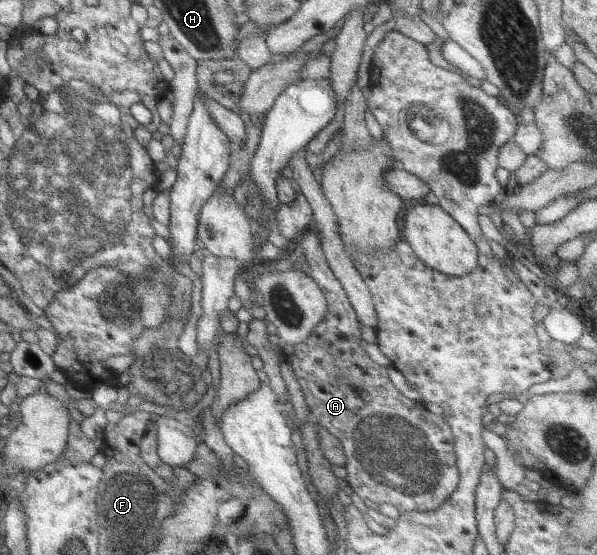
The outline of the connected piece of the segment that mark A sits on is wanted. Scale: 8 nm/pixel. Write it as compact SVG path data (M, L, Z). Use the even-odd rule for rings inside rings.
M314 232L301 235L294 243L302 247L301 258L308 262L309 277L323 292L327 311L304 342L287 344L280 348L281 358L290 365L312 420L339 440L345 458L344 487L362 501L369 500L376 505L390 504L399 514L436 510L454 492L458 483L453 438L447 422L442 415L427 411L422 403L404 397L389 381L386 368L374 363L360 347L360 330L355 312L344 289L330 272Z

